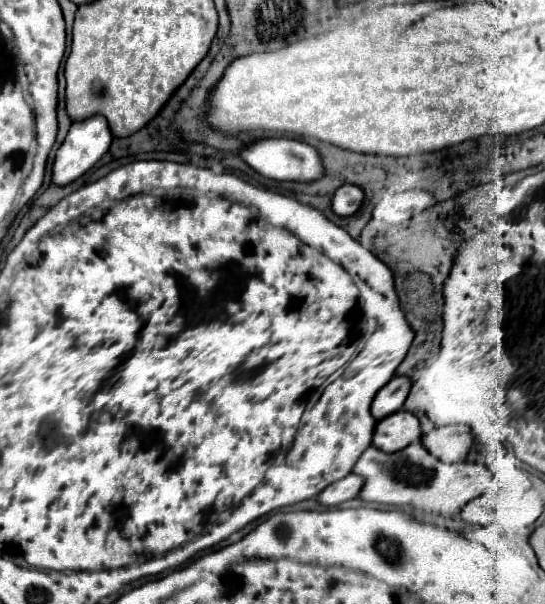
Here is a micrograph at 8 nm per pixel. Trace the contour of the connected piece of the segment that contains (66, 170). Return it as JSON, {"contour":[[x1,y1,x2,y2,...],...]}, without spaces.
{"contour":[[103,117,73,123,53,163,53,183,65,187,87,173,109,149,111,131]]}

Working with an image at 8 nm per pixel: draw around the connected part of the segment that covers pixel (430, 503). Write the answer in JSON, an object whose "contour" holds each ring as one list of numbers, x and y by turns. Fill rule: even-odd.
{"contour":[[411,443,397,453,383,453,377,447,367,447,353,467,353,473,363,477,363,487,359,491,361,501,373,501,395,507,415,507,425,513,437,513,451,517,459,513,471,499,485,493,491,479,487,465,479,463,443,463,435,459,421,443],[469,479,479,479,479,485,469,485]]}

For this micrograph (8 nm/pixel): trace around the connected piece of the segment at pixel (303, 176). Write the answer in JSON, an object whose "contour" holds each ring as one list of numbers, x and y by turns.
{"contour":[[271,137,271,139,253,141,249,145,243,145,239,155,257,173,275,181,315,181,323,175,323,165,319,161,315,147,289,137]]}

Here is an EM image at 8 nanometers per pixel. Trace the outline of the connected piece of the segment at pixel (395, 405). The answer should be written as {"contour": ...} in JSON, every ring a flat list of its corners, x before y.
{"contour":[[395,375,393,379,387,381,385,387,379,389,379,393,375,395,373,403,371,403,371,415,379,421,395,411,399,411,409,395,411,389,411,381,405,375]]}

